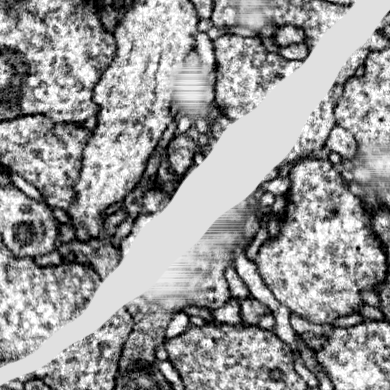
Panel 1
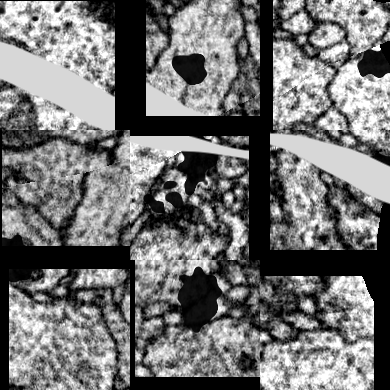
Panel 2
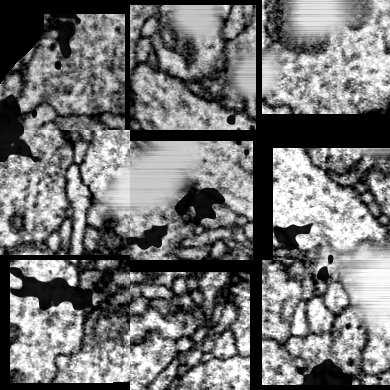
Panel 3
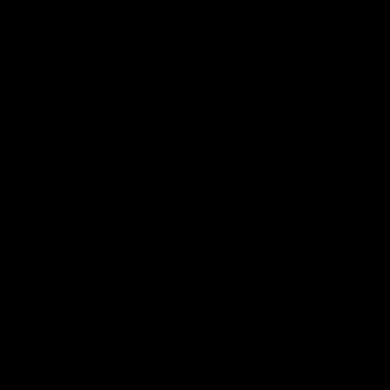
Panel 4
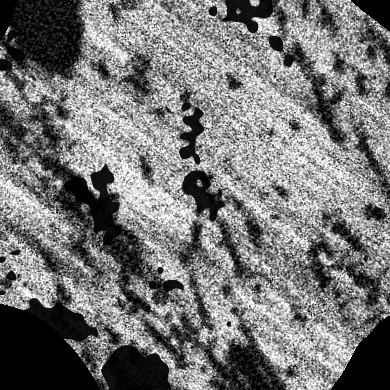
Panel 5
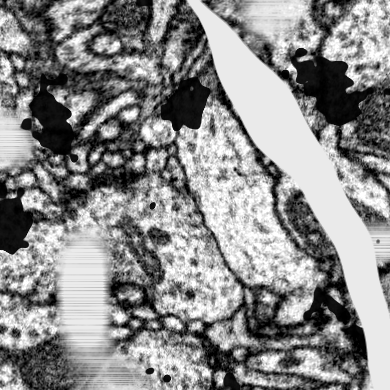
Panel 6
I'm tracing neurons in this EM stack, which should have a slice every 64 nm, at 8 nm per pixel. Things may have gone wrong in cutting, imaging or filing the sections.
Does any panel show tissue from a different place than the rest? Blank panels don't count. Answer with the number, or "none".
5

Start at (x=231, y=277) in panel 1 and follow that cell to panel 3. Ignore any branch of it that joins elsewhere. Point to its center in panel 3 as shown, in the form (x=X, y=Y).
(x=97, y=214)

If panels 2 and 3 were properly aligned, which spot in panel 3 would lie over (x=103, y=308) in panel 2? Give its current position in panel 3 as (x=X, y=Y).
(x=119, y=112)

